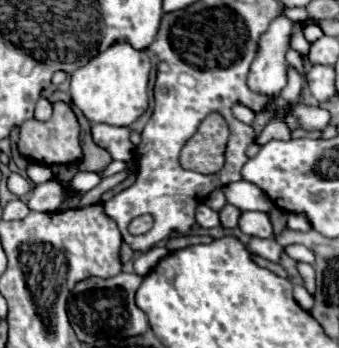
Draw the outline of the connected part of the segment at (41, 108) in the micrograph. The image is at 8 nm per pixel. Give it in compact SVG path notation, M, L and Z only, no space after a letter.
M40 98L36 102L36 114L34 114L34 118L36 120L48 120L50 116L52 116L52 104L46 98Z

